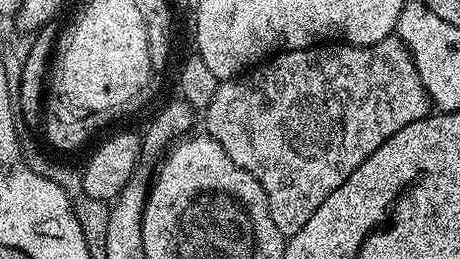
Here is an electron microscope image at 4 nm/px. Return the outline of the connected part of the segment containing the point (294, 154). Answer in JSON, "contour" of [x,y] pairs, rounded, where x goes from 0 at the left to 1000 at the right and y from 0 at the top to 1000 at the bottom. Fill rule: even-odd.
{"contour":[[[857,135],[813,174],[700,166],[676,189],[622,189],[583,224],[548,274],[478,317],[467,351],[467,382],[459,382],[454,409],[443,421],[441,452],[446,452],[443,510],[467,533],[476,568],[485,568],[485,583],[493,583],[500,614],[520,645],[528,645],[528,660],[537,660],[567,710],[580,753],[580,799],[589,846],[598,846],[598,876],[607,876],[611,903],[626,923],[639,915],[650,892],[650,876],[659,876],[659,861],[667,861],[667,846],[676,846],[676,830],[685,830],[693,784],[702,784],[702,768],[711,768],[711,753],[720,753],[720,737],[728,737],[728,722],[741,718],[754,695],[754,676],[763,676],[763,660],[772,660],[772,645],[780,645],[780,629],[789,629],[789,614],[798,614],[798,598],[807,598],[807,583],[824,583],[824,568],[833,568],[833,552],[841,537],[850,537],[850,521],[859,521],[859,506],[885,490],[885,475],[902,475],[911,459],[935,448],[935,436],[933,355],[924,347],[911,305],[911,274],[902,259],[898,216],[889,205],[885,178],[872,162],[870,143]]]}

